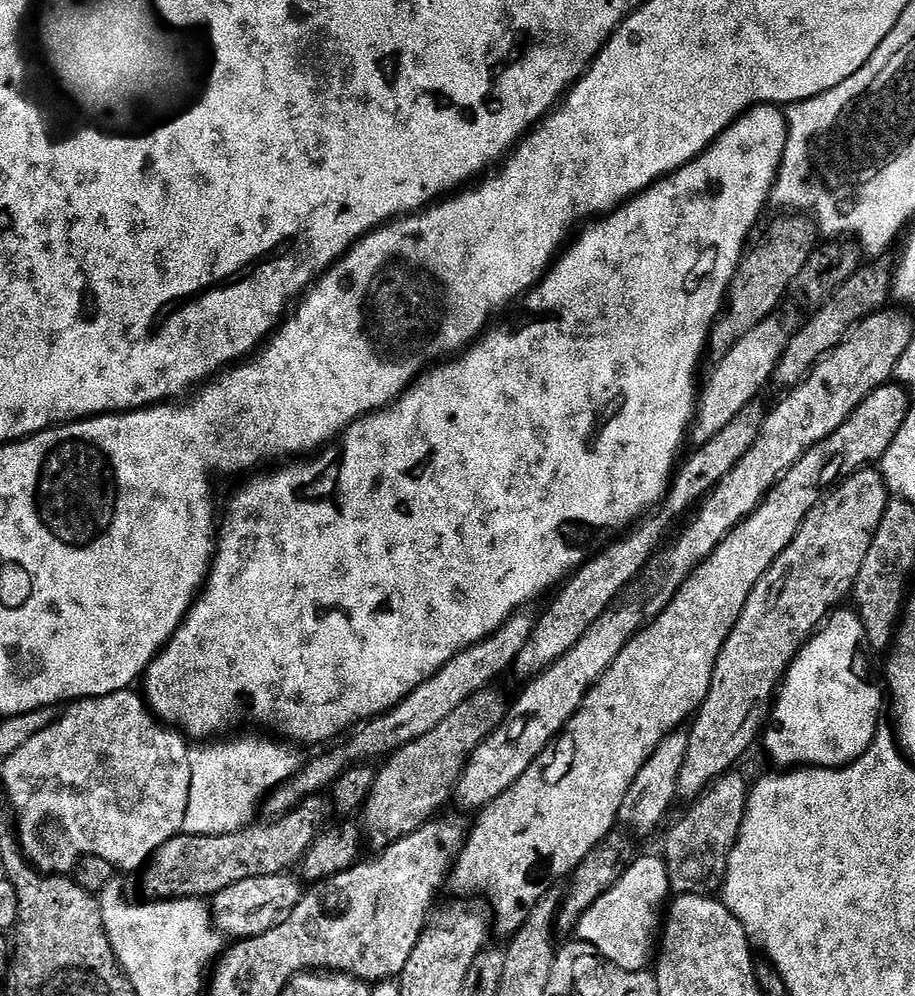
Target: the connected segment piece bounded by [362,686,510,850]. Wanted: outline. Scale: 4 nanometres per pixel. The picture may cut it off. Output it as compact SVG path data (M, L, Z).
M489 686L475 692L454 710L454 714L450 714L450 718L446 718L446 722L434 726L430 734L422 734L422 738L397 748L381 763L384 765L379 765L368 802L362 809L362 827L371 847L373 844L376 850L383 850L414 834L439 813L436 811L447 800L453 799L464 765L476 747L508 716L510 700L498 689Z

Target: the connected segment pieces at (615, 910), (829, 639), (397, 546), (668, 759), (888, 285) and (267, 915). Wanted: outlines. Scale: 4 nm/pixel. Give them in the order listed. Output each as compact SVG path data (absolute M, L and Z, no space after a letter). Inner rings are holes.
M659 855L644 856L633 859L630 867L624 871L622 878L613 888L606 890L586 914L576 923L574 932L583 943L594 946L599 952L611 962L618 965L622 970L631 972L643 972L653 963L654 953L658 948L658 937L662 932L662 917L666 912L666 905L670 900L670 889L668 887L668 867L664 865Z
M837 610L829 615L826 623L804 644L803 650L794 658L794 662L788 667L788 673L784 675L784 682L780 685L780 691L776 694L776 699L772 705L772 715L762 733L762 745L768 751L770 759L784 770L795 770L801 766L811 766L814 768L843 768L846 764L851 764L857 760L862 754L866 754L866 750L874 742L876 731L882 727L880 720L880 692L882 696L882 688L876 684L872 684L872 680L868 677L868 656L866 651L866 637L864 627L860 621L860 617L855 611Z
M759 104L758 107L744 113L698 158L694 158L686 166L682 166L677 172L673 172L672 175L664 176L657 184L653 184L644 192L638 193L633 200L628 200L615 212L609 212L608 215L601 216L595 222L589 223L563 249L562 255L548 269L544 279L523 297L524 313L520 316L520 324L516 324L511 328L508 324L497 323L495 327L485 332L471 348L459 353L455 358L441 363L439 366L429 367L424 375L417 378L405 390L404 395L399 400L395 400L394 403L388 405L387 408L380 409L379 412L370 412L367 416L362 416L352 423L342 433L344 448L328 446L311 458L300 458L295 462L285 463L288 465L285 468L278 469L277 472L264 472L261 476L253 475L248 478L253 478L253 480L246 481L228 500L228 513L225 516L223 513L222 523L218 528L216 554L212 557L212 566L208 570L208 579L204 581L204 587L200 595L192 601L192 608L188 611L188 616L184 623L181 624L180 629L169 638L167 644L156 655L152 665L148 667L148 671L142 677L142 685L144 684L142 695L148 707L152 709L152 715L165 725L175 726L185 737L191 738L193 741L196 739L196 742L208 742L221 734L231 733L236 730L231 730L231 728L236 728L239 724L261 724L264 727L261 729L264 730L277 728L281 732L281 734L279 733L281 737L287 738L300 746L305 746L304 744L324 744L327 740L334 739L339 732L346 731L348 727L351 729L353 726L359 726L371 720L374 716L383 716L391 708L401 704L418 686L422 686L422 682L426 682L435 672L442 670L442 666L446 666L446 662L450 662L456 655L466 651L470 646L482 642L487 636L493 636L510 617L517 615L521 610L527 609L524 607L531 600L538 599L543 592L550 591L549 593L551 593L561 581L571 576L581 564L585 563L584 543L592 536L591 528L621 527L620 529L623 529L625 526L639 520L641 516L653 511L660 501L664 499L665 494L668 493L668 486L672 483L674 473L677 471L678 461L676 462L676 459L680 456L680 447L684 444L684 438L686 442L686 437L689 435L697 413L698 384L696 386L696 367L699 366L700 359L706 356L706 349L709 347L712 335L712 327L719 320L720 313L724 311L724 305L728 298L728 287L732 285L734 274L738 270L740 261L744 258L746 245L749 243L748 235L755 230L756 223L759 222L760 215L764 212L764 207L766 209L769 207L772 187L776 185L776 176L780 173L780 163L786 150L787 137L788 118L777 105Z
M677 730L668 733L668 737L660 743L658 750L650 754L642 770L638 770L638 778L634 778L630 790L626 790L626 798L622 798L622 810L618 817L619 823L629 833L637 837L650 835L667 818L672 803L677 803L678 774L682 774L682 762L686 762L687 745L687 731Z
M884 258L877 259L873 268L861 266L825 304L819 305L812 318L790 337L783 356L774 372L773 383L784 386L786 390L796 387L805 379L816 365L823 360L828 353L834 351L852 332L854 326L858 326L868 316L881 311L884 304L892 296L893 269L888 268L889 261Z
M295 875L267 876L266 878L246 878L235 886L226 886L218 895L211 897L210 915L212 923L225 937L249 940L274 930L298 906L302 895L302 884Z

